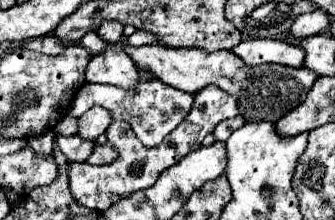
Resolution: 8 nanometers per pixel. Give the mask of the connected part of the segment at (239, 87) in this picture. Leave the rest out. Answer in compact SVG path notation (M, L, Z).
M128 43L122 45L122 49L132 57L134 65L140 71L150 73L158 81L164 81L166 85L196 93L198 89L206 85L218 85L226 93L232 93L238 97L238 113L246 117L246 123L258 123L258 121L278 121L286 113L290 113L296 105L300 105L308 91L312 89L312 83L316 81L316 73L310 69L292 69L286 65L246 65L238 55L232 51L218 51L218 53L206 53L202 49L170 49L166 45L142 45L132 47Z

